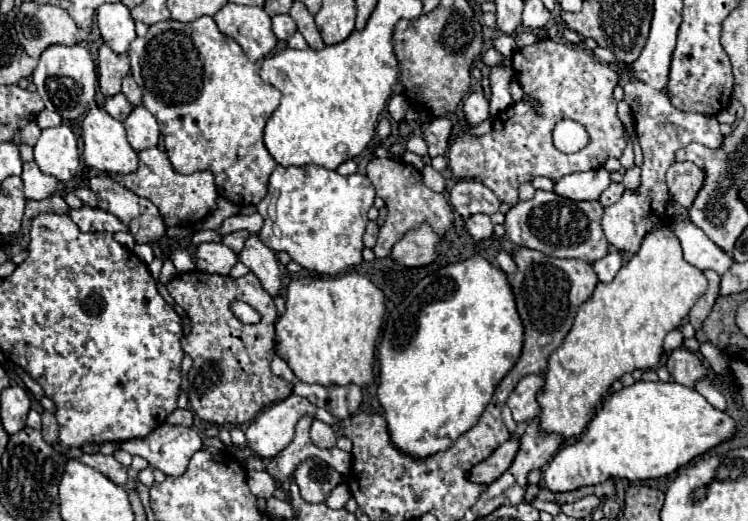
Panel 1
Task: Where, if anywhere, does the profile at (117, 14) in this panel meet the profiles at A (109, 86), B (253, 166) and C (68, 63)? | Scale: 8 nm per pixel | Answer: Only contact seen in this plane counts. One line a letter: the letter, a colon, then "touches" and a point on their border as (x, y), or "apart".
A: touches (111, 48)
B: touches (129, 44)
C: apart

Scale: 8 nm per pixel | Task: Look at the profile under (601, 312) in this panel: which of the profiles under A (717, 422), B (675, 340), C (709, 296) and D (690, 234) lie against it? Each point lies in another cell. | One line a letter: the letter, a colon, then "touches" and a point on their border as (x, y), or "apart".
A: touches (593, 413)
B: touches (666, 335)
C: touches (700, 295)
D: touches (682, 250)

